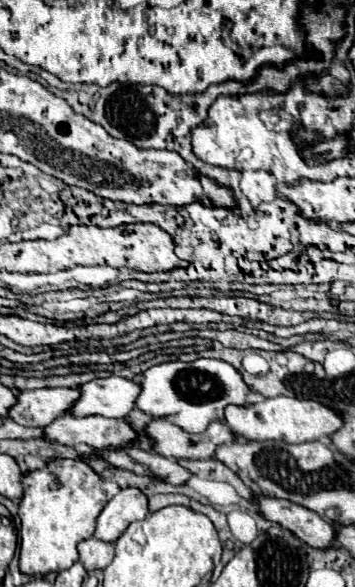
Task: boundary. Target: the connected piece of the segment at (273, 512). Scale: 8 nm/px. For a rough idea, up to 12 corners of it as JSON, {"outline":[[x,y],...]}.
{"outline":[[257,497],[265,519],[315,549],[335,545],[335,525],[287,499]]}

